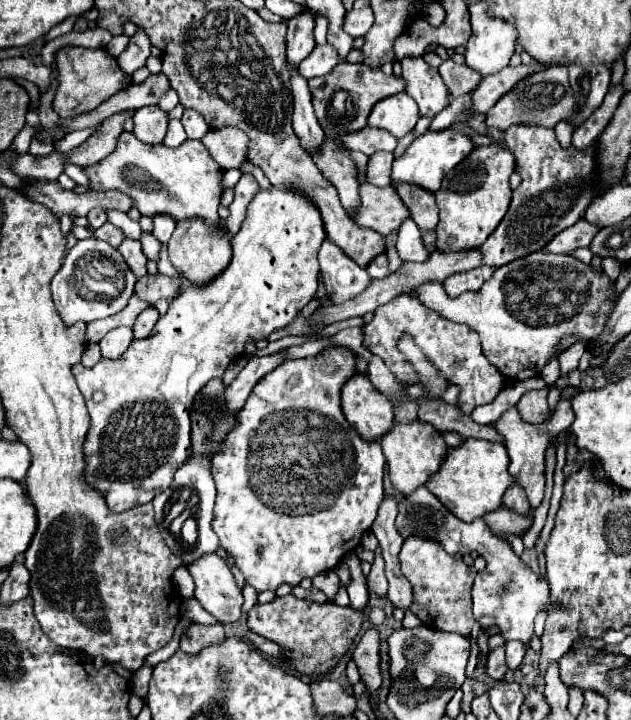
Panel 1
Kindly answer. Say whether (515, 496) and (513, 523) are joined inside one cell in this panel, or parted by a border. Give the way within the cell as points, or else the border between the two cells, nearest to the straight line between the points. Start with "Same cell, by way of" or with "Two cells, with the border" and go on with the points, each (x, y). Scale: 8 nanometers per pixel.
Two cells, with the border (502, 505), (507, 506), (507, 508), (510, 508), (511, 510), (514, 510), (514, 513), (519, 513), (525, 515), (526, 517), (531, 516)

